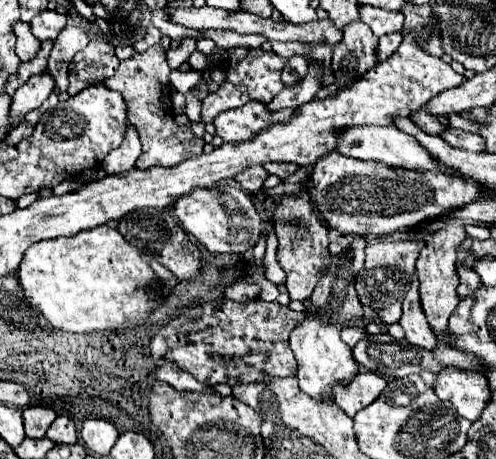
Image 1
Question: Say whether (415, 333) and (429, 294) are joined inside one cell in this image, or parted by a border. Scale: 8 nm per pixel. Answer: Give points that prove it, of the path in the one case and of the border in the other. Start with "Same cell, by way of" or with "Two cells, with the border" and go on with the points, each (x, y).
Two cells, with the border (416, 275), (420, 280), (419, 292), (423, 312), (426, 314), (426, 319), (428, 320), (430, 327), (434, 330), (434, 333), (437, 335), (437, 338)

